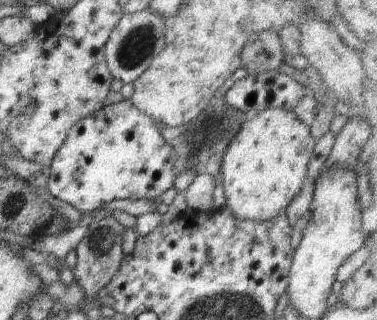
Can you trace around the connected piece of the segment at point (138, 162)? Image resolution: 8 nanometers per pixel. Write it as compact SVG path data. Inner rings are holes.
M129 99L104 105L100 111L84 117L68 131L68 137L51 161L47 190L54 197L70 203L79 213L106 210L112 201L155 199L173 186L176 174L174 169L176 153L174 146L166 142L161 131L151 117L136 109Z

